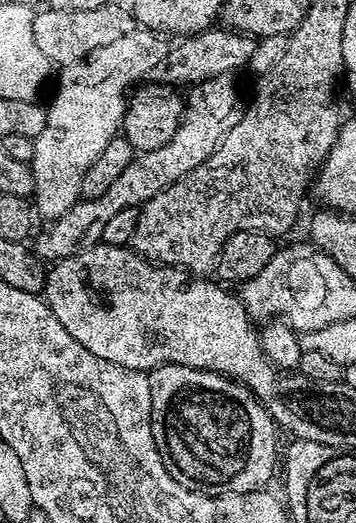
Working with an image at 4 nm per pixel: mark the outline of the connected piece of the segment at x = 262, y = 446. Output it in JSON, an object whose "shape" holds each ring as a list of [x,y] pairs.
{"shape":[[[163,363],[152,368],[148,380],[156,448],[160,450],[166,469],[179,483],[208,493],[229,495],[245,495],[248,491],[259,491],[269,486],[272,474],[278,471],[278,428],[271,413],[256,400],[256,394],[249,387],[229,379],[227,375],[177,363]]]}

